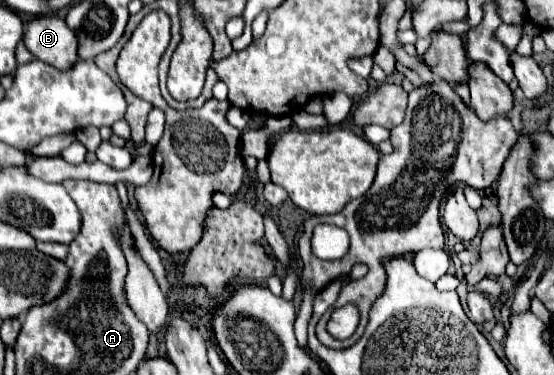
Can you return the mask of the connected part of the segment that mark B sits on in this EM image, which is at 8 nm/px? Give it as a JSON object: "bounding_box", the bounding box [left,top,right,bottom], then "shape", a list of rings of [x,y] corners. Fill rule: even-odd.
{"bounding_box":[26,16,78,68],"shape":[[[38,16],[26,24],[26,48],[54,68],[70,68],[78,60],[78,44],[74,32],[58,16]]]}

